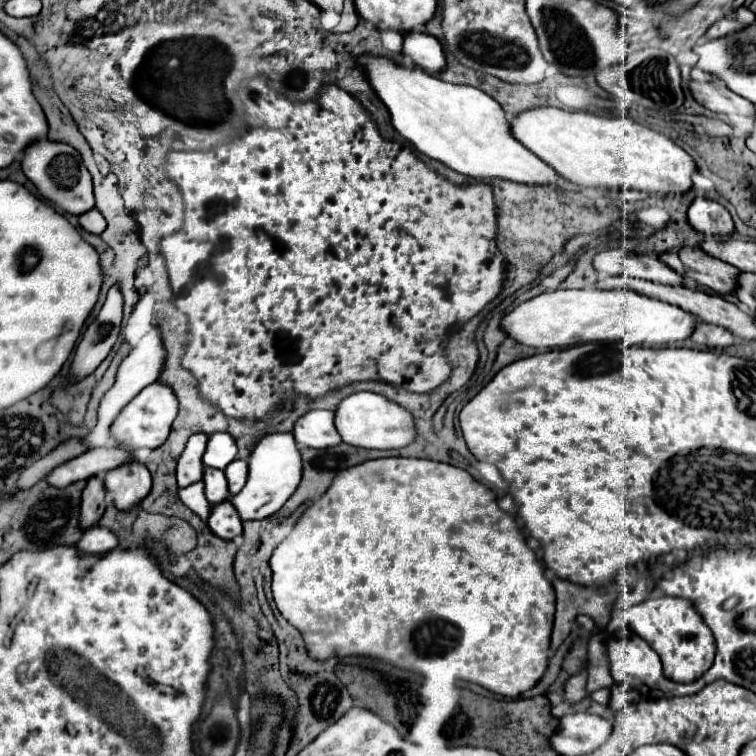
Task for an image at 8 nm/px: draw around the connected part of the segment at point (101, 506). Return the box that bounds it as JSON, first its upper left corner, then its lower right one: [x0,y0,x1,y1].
[80,477,106,531]

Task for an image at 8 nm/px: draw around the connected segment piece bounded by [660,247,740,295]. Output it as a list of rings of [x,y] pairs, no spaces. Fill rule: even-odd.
[[[692,247],[672,249],[664,253],[660,261],[668,263],[680,275],[690,277],[694,283],[708,287],[718,295],[732,295],[738,287],[740,269],[734,269],[732,265],[726,265],[724,261],[710,257],[702,249]]]

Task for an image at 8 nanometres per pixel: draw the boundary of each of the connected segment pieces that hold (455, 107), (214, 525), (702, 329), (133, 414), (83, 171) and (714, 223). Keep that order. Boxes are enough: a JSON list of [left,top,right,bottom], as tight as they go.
[[358,55,582,191],[208,501,242,539],[690,323,734,349],[110,383,178,449],[22,139,94,215],[688,199,734,235]]

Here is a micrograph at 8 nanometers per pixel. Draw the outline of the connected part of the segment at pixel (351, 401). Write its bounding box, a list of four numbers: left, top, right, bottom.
[334,391,416,449]

